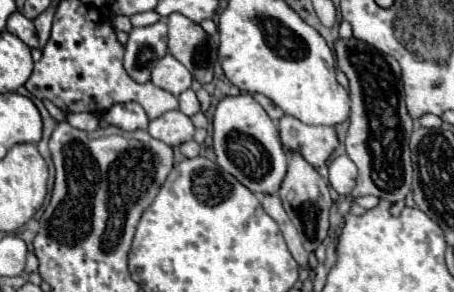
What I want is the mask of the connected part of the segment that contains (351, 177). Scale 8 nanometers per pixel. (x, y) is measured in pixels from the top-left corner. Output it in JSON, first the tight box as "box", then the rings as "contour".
{"box":[329,155,357,195],"contour":[[[339,155],[329,163],[329,183],[339,195],[349,195],[355,187],[357,167],[347,155]]]}

